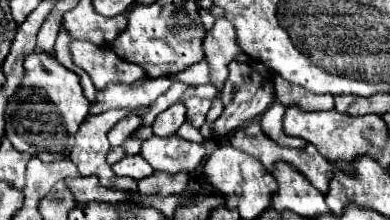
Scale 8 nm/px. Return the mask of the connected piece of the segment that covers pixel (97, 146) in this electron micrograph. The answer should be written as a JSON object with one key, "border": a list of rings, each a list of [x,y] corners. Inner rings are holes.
{"border":[[[149,105],[145,107],[139,107],[139,109],[113,109],[113,111],[107,111],[107,113],[99,113],[99,115],[89,115],[83,125],[79,127],[79,133],[75,135],[75,145],[71,149],[69,158],[79,169],[81,175],[97,175],[99,181],[103,185],[107,185],[109,189],[137,189],[137,181],[135,179],[129,179],[129,177],[117,177],[113,171],[111,171],[111,165],[107,163],[107,153],[109,153],[109,141],[107,141],[107,133],[109,129],[123,117],[129,117],[129,115],[137,115],[137,117],[143,117],[145,113],[149,111]]]}

